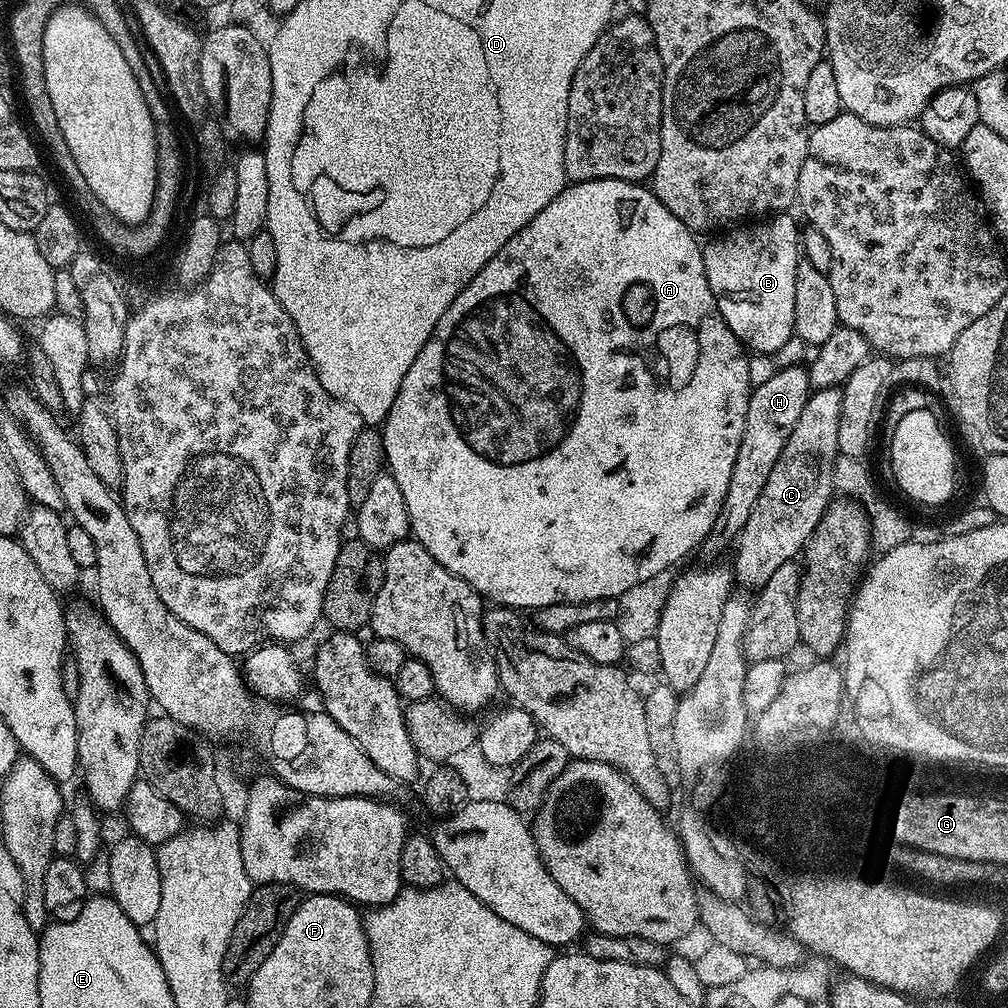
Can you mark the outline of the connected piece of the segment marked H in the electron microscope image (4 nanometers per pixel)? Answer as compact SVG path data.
M804 366L777 367L772 378L762 386L753 387L746 410L746 430L742 430L742 446L738 446L734 474L730 474L730 486L726 486L724 508L703 542L703 551L716 556L728 543L731 545L739 537L740 531L746 526L746 518L750 518L750 510L754 510L754 502L758 502L758 494L762 494L762 486L766 486L766 478L770 478L770 470L774 470L774 462L778 462L778 454L782 454L794 425L802 415L802 406L806 406L809 395L808 370Z

